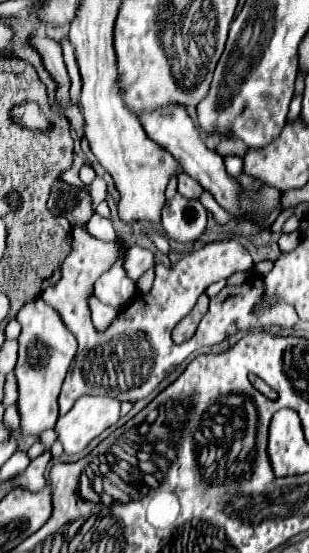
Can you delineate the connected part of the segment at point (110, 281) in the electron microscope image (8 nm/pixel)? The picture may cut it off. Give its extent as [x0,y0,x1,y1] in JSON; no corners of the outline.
[95,255,135,307]

